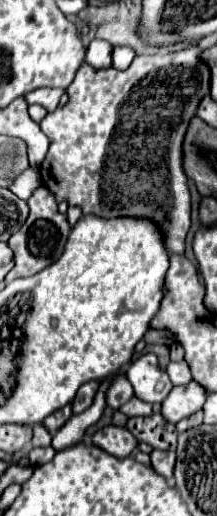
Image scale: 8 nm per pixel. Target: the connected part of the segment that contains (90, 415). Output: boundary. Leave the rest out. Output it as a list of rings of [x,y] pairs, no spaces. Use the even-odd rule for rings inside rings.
[[[103,380],[101,388],[99,388],[99,392],[95,396],[95,402],[91,404],[91,408],[85,410],[85,412],[81,412],[81,414],[73,414],[69,418],[69,422],[53,436],[51,446],[55,450],[63,450],[63,448],[79,442],[83,438],[83,434],[85,434],[85,428],[89,428],[91,424],[95,424],[101,418],[101,412],[105,408],[105,390],[107,390],[107,386],[109,384]]]

